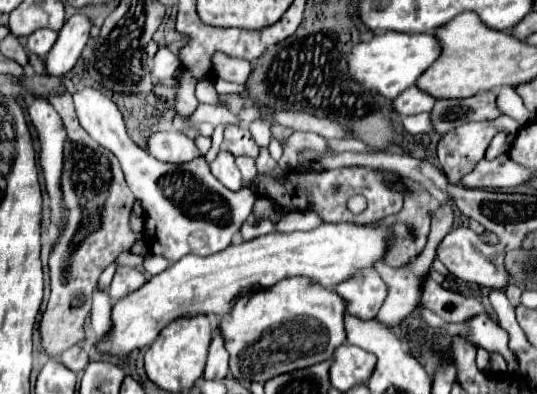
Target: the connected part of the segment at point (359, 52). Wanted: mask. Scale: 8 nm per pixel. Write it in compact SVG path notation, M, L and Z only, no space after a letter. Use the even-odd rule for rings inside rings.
M375 34L369 42L359 42L359 46L353 46L353 50L349 50L349 78L353 78L361 88L393 100L397 94L417 82L417 78L437 60L439 52L441 48L433 34Z

